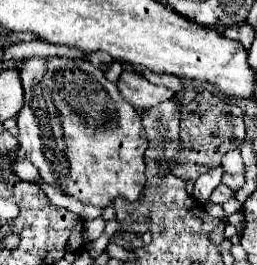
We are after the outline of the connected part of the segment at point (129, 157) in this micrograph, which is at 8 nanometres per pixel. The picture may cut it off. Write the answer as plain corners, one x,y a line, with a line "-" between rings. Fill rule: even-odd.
30,57
16,67
22,75
24,109
18,111
18,141
30,163
36,165
40,177
94,207
108,207
116,197
136,201
144,189
144,151
148,147
144,127
136,109
118,93
116,83
108,81
104,71
90,61
64,57

